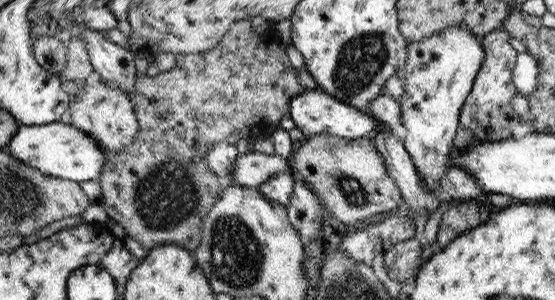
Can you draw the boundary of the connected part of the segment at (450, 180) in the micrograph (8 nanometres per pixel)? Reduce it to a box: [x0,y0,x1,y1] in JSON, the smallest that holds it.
[442,168,487,201]

